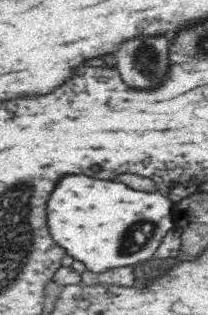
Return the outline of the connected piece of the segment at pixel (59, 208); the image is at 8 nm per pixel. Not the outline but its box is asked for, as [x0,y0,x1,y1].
[46,175,173,273]

